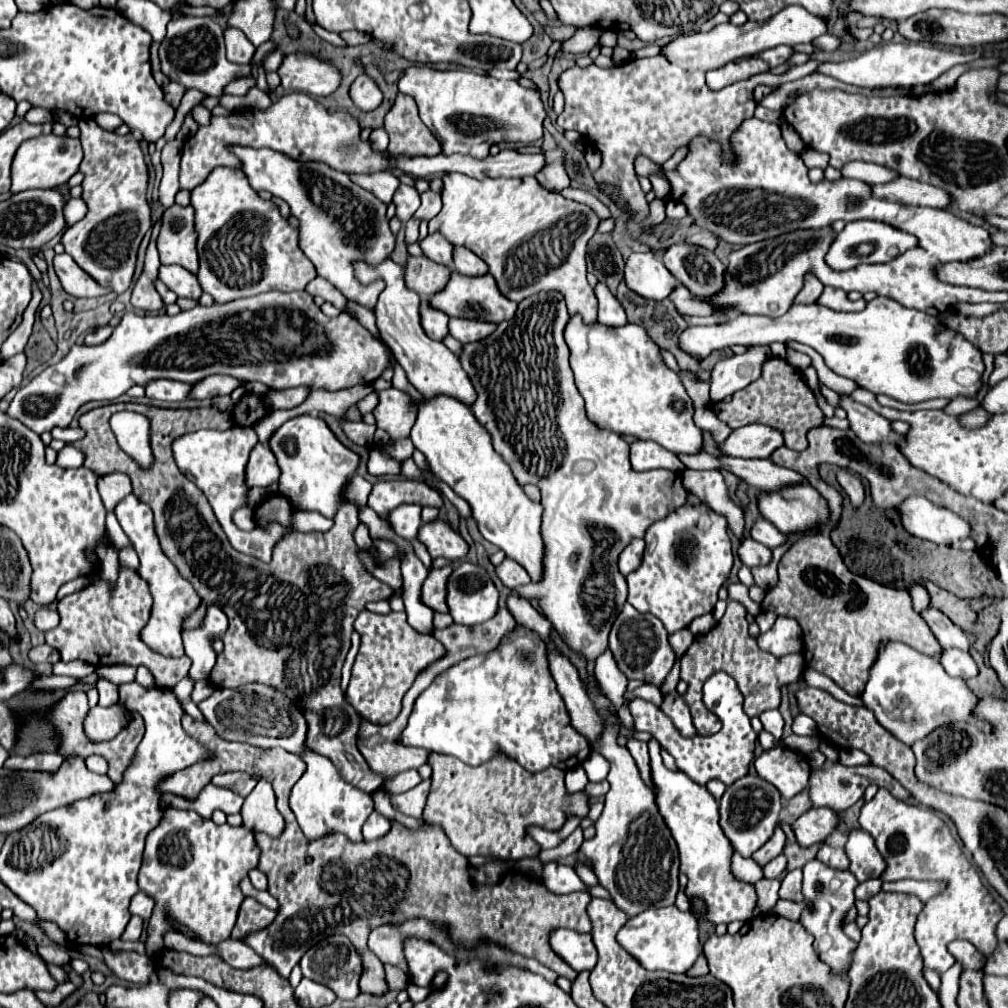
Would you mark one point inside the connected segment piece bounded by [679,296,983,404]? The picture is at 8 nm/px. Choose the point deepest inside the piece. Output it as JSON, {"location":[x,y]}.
{"location":[889,349]}

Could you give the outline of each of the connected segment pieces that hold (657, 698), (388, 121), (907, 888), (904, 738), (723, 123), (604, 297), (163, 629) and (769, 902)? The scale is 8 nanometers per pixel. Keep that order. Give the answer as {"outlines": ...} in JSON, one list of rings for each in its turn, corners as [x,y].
{"outlines":[[[[643,684],[643,686],[639,686],[637,690],[633,690],[633,692],[627,692],[627,694],[625,694],[625,704],[627,704],[631,698],[643,698],[643,700],[649,700],[649,702],[653,702],[653,704],[661,706],[661,704],[663,704],[665,694],[663,694],[657,686]]],[[[397,94],[397,100],[385,116],[385,130],[389,134],[387,154],[407,156],[435,156],[439,154],[439,140],[429,132],[417,114],[417,104],[407,94]]],[[[897,880],[897,882],[883,882],[885,892],[905,892],[923,898],[933,898],[935,894],[943,892],[943,882],[927,882],[927,880]]],[[[887,642],[883,654],[871,668],[869,682],[861,694],[865,708],[869,708],[885,730],[889,730],[897,740],[913,746],[913,742],[923,740],[939,726],[949,726],[955,722],[969,722],[979,726],[983,732],[991,732],[993,726],[987,720],[981,720],[975,710],[979,698],[967,686],[965,680],[951,678],[937,660],[905,646],[901,642]]],[[[663,56],[629,60],[613,68],[599,68],[595,64],[587,68],[573,66],[557,80],[559,90],[565,96],[565,110],[561,112],[557,124],[563,130],[581,132],[593,146],[597,146],[603,156],[603,164],[593,174],[595,180],[617,184],[621,188],[621,200],[635,214],[633,218],[647,222],[649,204],[633,168],[637,156],[647,156],[655,164],[665,164],[675,150],[689,146],[693,138],[703,136],[719,142],[723,156],[731,160],[733,150],[729,140],[741,122],[753,118],[757,106],[753,98],[755,86],[767,84],[777,88],[783,82],[811,74],[815,66],[817,62],[809,60],[801,66],[791,66],[783,74],[755,74],[747,80],[725,86],[721,92],[711,92],[703,84],[703,72],[683,72],[669,64]]],[[[601,282],[597,284],[595,296],[599,300],[599,324],[611,326],[611,328],[619,328],[619,326],[627,324],[623,306],[617,302],[617,298],[609,292],[609,288],[605,284],[601,284]]],[[[133,494],[125,496],[117,508],[115,508],[115,516],[123,528],[123,532],[129,536],[129,540],[133,542],[135,552],[139,554],[139,576],[149,584],[149,592],[153,596],[153,608],[151,608],[151,618],[147,622],[147,626],[141,632],[143,642],[163,654],[163,656],[173,656],[179,658],[185,654],[183,642],[181,642],[181,630],[183,630],[183,618],[187,618],[187,614],[193,614],[199,608],[199,594],[191,588],[191,584],[179,574],[179,570],[171,564],[171,560],[163,554],[155,528],[153,528],[153,512],[147,504],[139,502],[139,498],[135,498]]],[[[761,878],[761,880],[755,884],[755,888],[757,888],[757,896],[759,896],[757,906],[761,908],[763,914],[769,914],[771,908],[775,906],[775,902],[777,902],[777,898],[779,898],[779,896],[777,896],[779,886],[781,886],[781,882],[779,882],[777,878],[775,878],[775,880]]]]}

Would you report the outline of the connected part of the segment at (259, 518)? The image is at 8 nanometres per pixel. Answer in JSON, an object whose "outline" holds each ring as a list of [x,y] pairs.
{"outline":[[[267,494],[263,502],[255,508],[257,526],[266,526],[269,522],[278,522],[289,527],[294,509],[281,494]]]}

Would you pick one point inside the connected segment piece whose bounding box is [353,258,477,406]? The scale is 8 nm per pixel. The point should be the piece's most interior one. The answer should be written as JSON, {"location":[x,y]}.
{"location":[431,367]}

